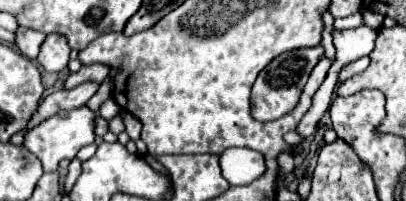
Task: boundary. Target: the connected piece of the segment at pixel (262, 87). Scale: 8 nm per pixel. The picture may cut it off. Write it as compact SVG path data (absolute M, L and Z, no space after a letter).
M322 47L296 49L296 51L278 55L270 65L266 65L266 69L260 71L252 87L252 117L258 121L272 121L272 119L280 119L282 115L290 113L296 107L310 73L322 55L324 55Z

